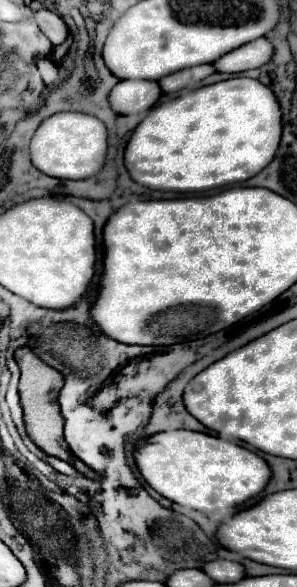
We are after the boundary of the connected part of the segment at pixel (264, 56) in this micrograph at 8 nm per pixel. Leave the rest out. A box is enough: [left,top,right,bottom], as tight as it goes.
[214,38,274,74]

